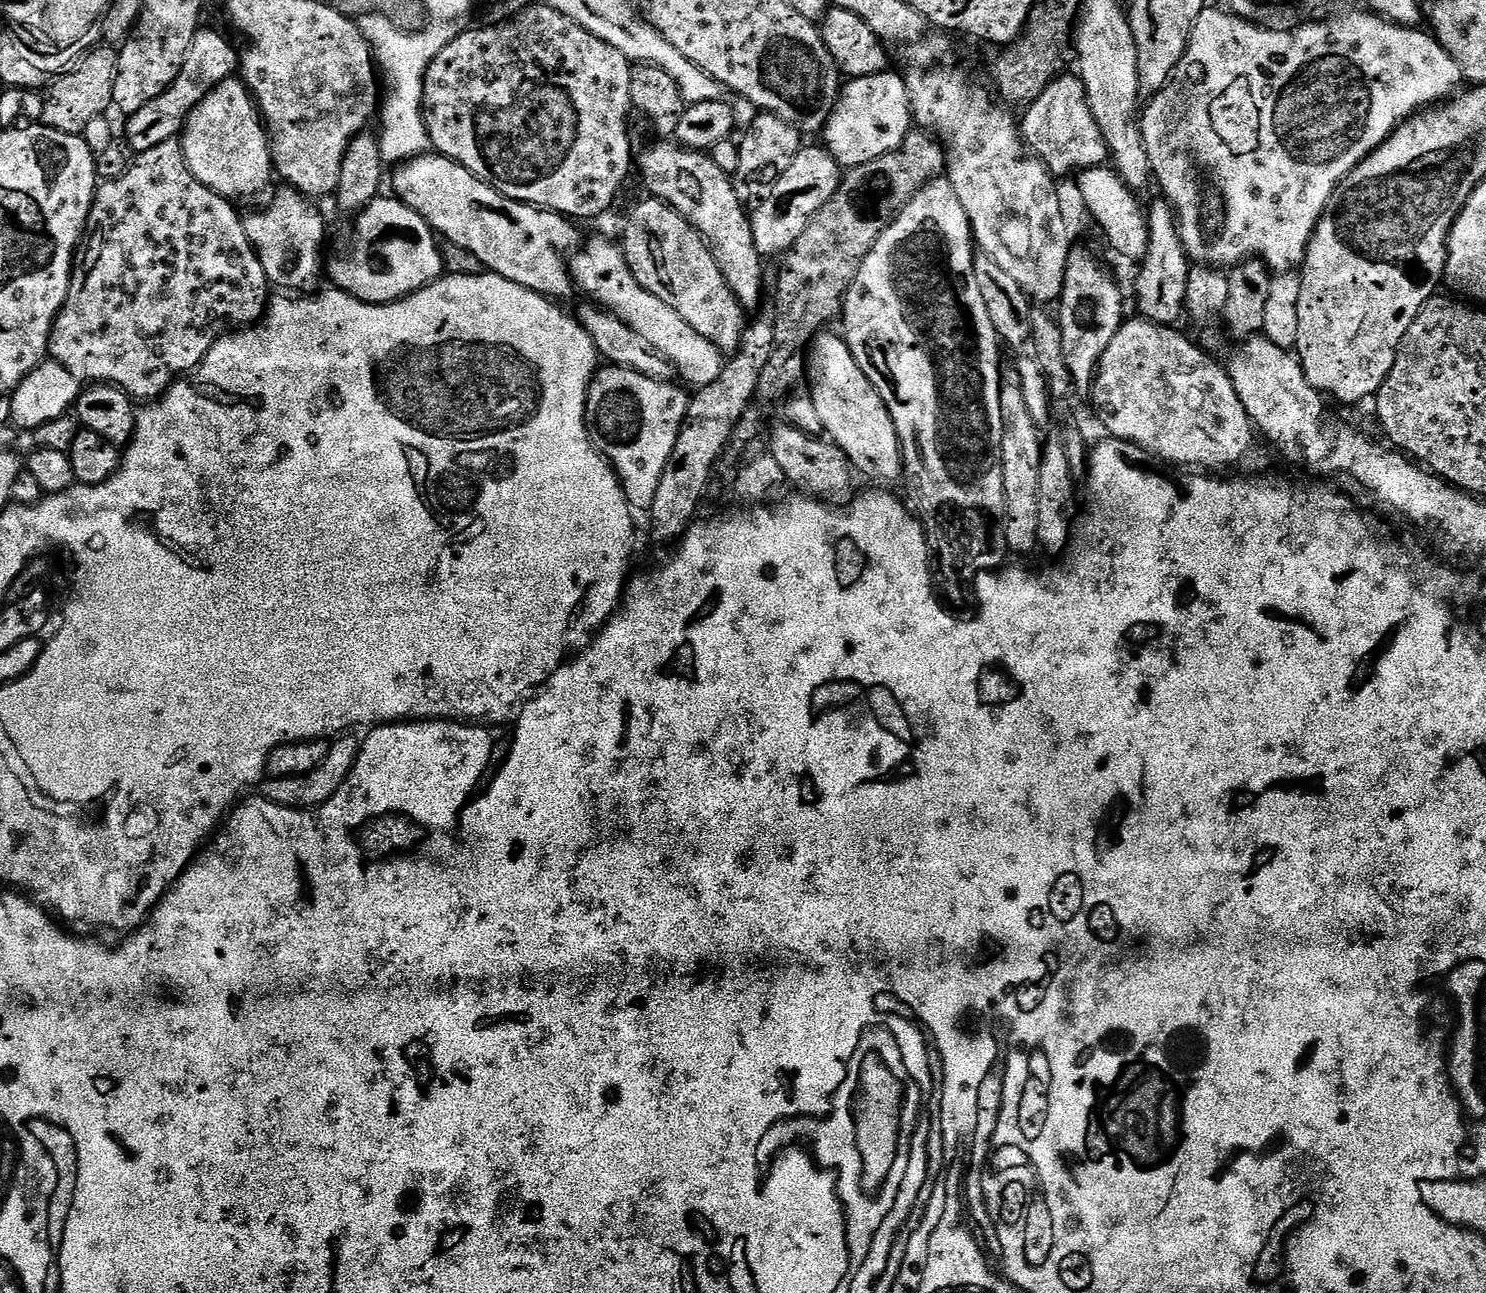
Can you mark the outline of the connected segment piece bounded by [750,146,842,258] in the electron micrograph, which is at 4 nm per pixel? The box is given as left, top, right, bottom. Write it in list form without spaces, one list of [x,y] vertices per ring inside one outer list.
[[[801,147],[799,154],[793,156],[792,165],[775,181],[776,189],[756,209],[751,209],[752,233],[755,249],[762,258],[776,256],[791,251],[798,238],[804,236],[806,226],[838,194],[842,179],[842,169],[838,161],[828,153],[827,147]]]

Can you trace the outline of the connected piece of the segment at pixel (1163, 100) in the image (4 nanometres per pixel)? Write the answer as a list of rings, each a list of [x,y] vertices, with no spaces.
[[[1206,6],[1202,14],[1198,14],[1198,22],[1194,22],[1188,39],[1188,49],[1172,73],[1171,80],[1147,101],[1139,117],[1144,149],[1155,183],[1157,180],[1164,191],[1161,192],[1163,199],[1175,209],[1189,261],[1197,265],[1208,265],[1209,268],[1231,270],[1247,260],[1259,258],[1273,273],[1291,273],[1303,265],[1316,227],[1324,217],[1333,194],[1348,177],[1350,170],[1354,170],[1354,166],[1358,166],[1374,149],[1382,146],[1387,136],[1392,135],[1398,125],[1409,116],[1415,116],[1417,112],[1449,99],[1461,87],[1459,84],[1462,84],[1462,73],[1458,62],[1454,62],[1451,54],[1436,41],[1435,35],[1427,31],[1419,32],[1421,29],[1416,26],[1394,24],[1375,12],[1344,10],[1333,15],[1327,22],[1305,22],[1297,28],[1281,30],[1243,20],[1235,12],[1221,8]]]

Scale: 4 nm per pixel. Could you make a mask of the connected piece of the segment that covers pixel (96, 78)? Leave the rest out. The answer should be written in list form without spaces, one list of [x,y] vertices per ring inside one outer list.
[[[96,46],[73,67],[55,77],[43,93],[42,124],[62,134],[83,136],[86,126],[94,118],[105,115],[113,107],[114,78],[116,77],[117,49]]]

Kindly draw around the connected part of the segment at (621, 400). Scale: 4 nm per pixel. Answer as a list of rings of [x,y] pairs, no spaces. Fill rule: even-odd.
[[[604,366],[592,378],[592,385],[588,387],[588,415],[586,417],[594,443],[605,460],[611,464],[628,503],[633,509],[651,509],[654,498],[658,494],[658,484],[666,470],[666,462],[678,442],[680,428],[684,419],[688,417],[690,403],[689,393],[684,393],[683,387],[675,388],[672,382],[658,382],[654,378],[646,378],[646,374],[638,374],[629,368]]]

